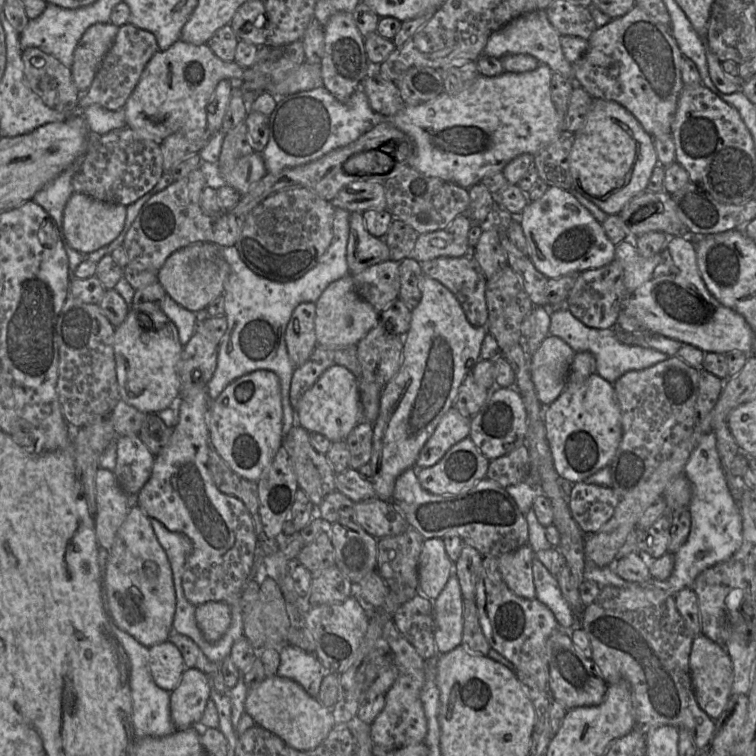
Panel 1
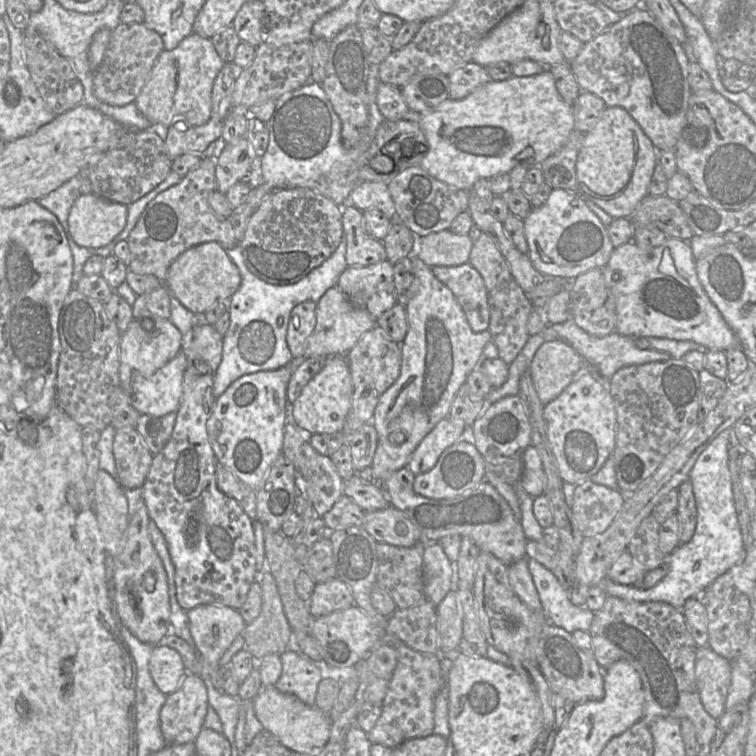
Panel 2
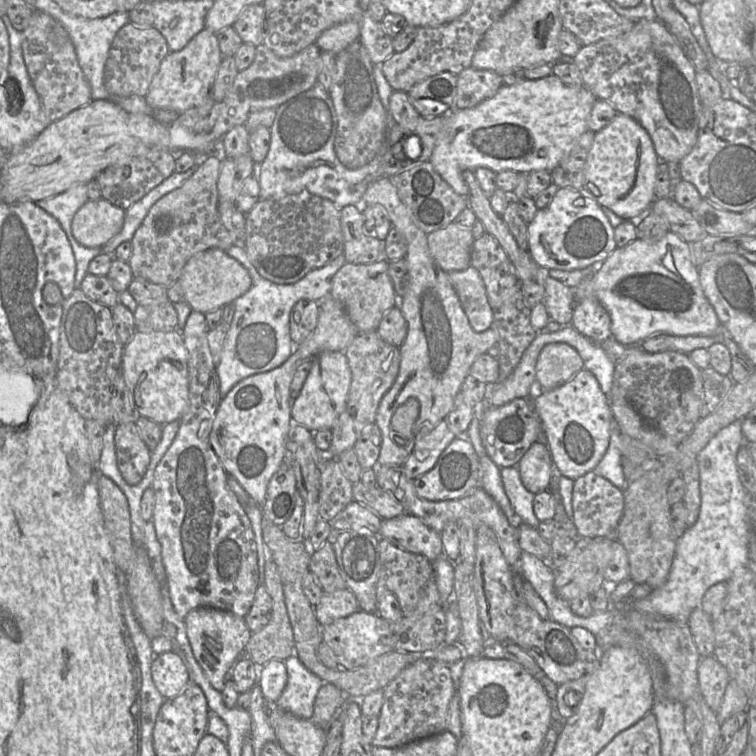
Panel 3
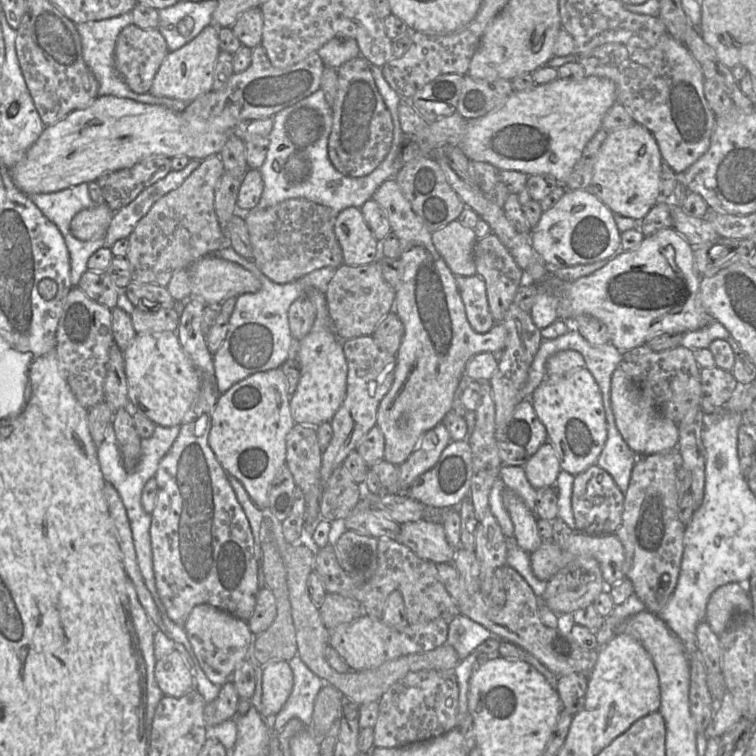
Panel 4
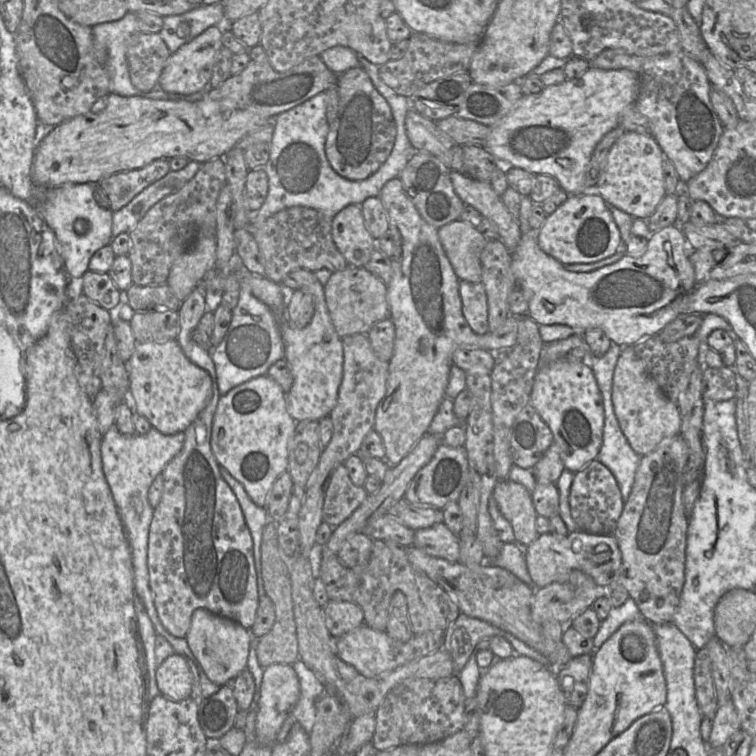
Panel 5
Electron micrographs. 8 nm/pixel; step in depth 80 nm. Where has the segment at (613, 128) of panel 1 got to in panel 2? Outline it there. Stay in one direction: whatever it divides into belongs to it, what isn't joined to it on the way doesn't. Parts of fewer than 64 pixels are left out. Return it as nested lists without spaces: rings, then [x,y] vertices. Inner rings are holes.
[[[606,107],[596,125],[587,133],[576,161],[578,189],[589,196],[613,218],[628,218],[649,194],[649,186],[658,163],[658,152],[637,122],[623,108]]]

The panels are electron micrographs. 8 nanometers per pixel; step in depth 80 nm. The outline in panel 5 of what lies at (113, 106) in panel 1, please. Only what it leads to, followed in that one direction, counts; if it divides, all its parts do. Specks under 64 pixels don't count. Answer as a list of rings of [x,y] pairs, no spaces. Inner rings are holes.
[[[134,32],[126,42],[126,60],[132,85],[142,92],[158,87],[159,77],[170,56],[159,33]]]

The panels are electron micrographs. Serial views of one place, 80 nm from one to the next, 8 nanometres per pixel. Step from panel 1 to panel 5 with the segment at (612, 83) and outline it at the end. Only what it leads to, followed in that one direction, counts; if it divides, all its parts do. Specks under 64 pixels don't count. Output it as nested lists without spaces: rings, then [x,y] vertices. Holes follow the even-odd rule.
[[[610,48],[593,58],[590,66],[603,70],[628,69],[639,75],[640,89],[634,106],[648,119],[651,135],[664,155],[673,163],[681,184],[706,168],[725,127],[712,106],[712,84],[701,63],[687,56],[683,50],[639,56],[623,49]]]

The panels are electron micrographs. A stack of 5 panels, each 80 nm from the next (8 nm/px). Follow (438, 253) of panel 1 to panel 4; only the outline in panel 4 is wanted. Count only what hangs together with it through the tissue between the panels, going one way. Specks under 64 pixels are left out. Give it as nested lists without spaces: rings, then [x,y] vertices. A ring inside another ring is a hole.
[[[457,219],[432,233],[433,244],[455,276],[475,275],[474,246],[477,237],[472,228],[463,226]]]

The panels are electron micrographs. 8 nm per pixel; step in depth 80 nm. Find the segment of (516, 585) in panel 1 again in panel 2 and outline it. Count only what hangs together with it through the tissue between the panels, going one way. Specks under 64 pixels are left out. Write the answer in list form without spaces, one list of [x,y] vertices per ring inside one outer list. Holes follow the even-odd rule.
[[[524,557],[508,566],[509,582],[518,597],[529,608],[542,611],[542,604],[528,566],[528,558]]]

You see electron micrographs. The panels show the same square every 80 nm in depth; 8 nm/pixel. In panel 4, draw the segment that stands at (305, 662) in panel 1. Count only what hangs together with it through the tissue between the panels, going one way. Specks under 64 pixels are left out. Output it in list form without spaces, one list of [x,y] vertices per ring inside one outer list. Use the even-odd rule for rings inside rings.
[[[298,655],[289,660],[288,664],[293,672],[294,684],[286,703],[275,716],[273,731],[277,734],[291,719],[298,719],[309,727],[315,698],[319,690],[329,684],[314,674]]]

